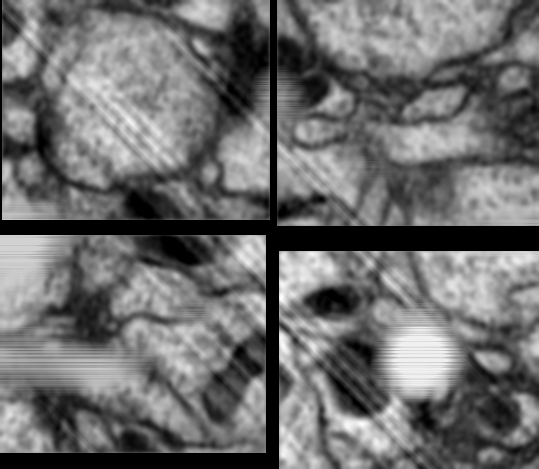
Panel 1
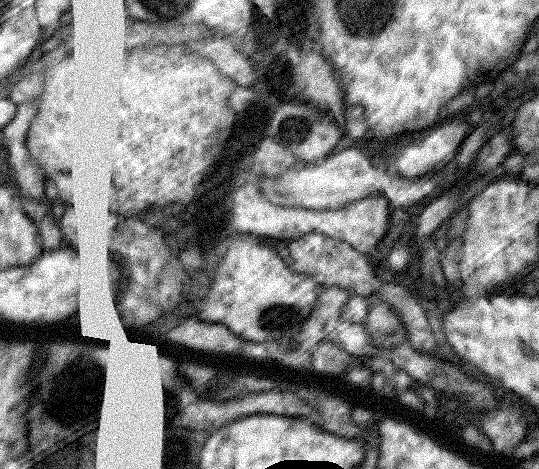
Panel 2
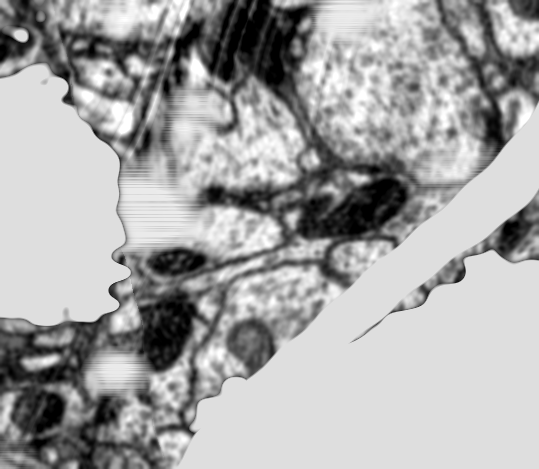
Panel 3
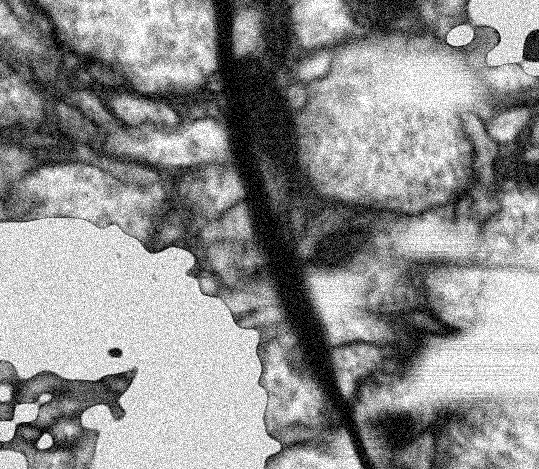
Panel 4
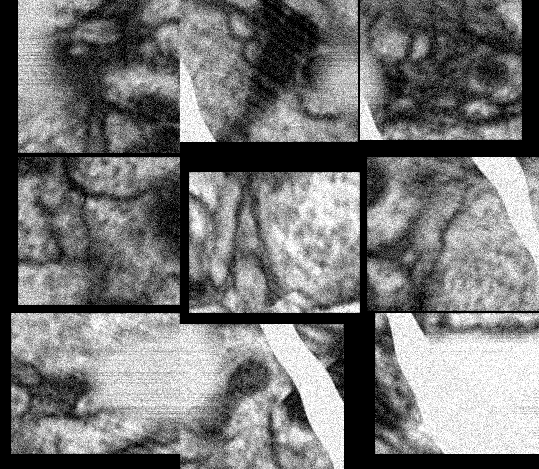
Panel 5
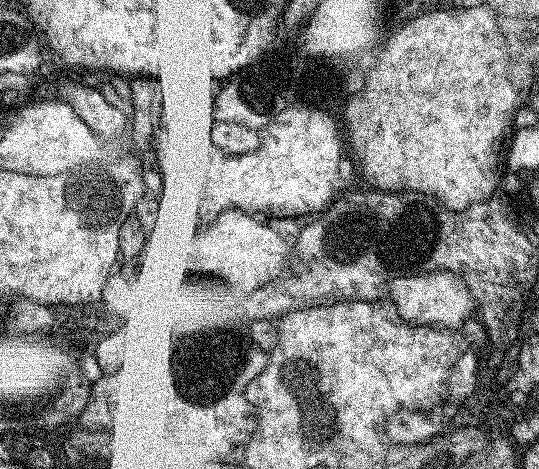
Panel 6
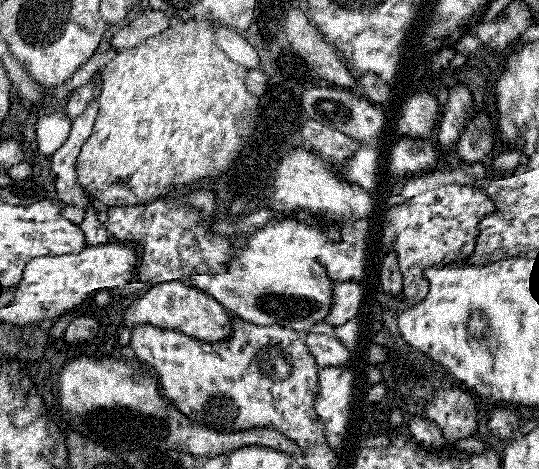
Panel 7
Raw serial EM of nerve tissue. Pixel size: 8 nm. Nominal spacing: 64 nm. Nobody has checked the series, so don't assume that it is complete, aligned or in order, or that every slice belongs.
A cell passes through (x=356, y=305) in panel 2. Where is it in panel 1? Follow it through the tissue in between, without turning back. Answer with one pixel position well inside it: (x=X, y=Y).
(x=387, y=313)

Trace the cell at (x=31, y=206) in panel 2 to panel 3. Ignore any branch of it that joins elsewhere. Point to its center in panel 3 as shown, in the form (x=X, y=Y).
(x=538, y=204)

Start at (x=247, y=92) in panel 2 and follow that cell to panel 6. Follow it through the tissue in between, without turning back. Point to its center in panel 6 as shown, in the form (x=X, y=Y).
(x=355, y=82)

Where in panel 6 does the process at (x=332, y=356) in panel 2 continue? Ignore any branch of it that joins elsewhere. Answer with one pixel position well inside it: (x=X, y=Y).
(x=265, y=333)

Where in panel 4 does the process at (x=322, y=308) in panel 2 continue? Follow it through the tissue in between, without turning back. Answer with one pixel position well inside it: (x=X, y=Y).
(x=225, y=259)

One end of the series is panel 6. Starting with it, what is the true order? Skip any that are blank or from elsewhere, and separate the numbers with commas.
6, 3, 1, 5, 4, 7, 2

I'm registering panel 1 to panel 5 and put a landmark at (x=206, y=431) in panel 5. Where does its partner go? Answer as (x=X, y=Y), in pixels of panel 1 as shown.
(x=212, y=415)

